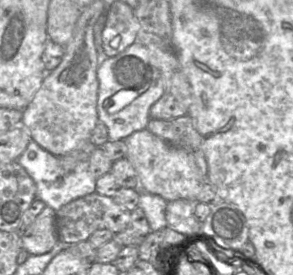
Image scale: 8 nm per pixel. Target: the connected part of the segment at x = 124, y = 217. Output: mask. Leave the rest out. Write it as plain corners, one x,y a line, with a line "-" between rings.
97,192
77,198
56,211
58,241
75,244
99,229
119,233
130,226
130,213
112,197

